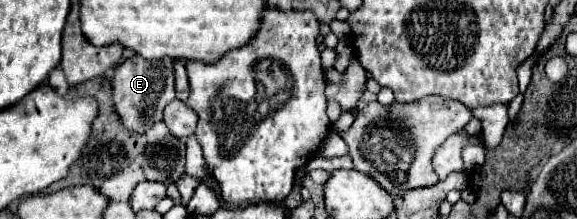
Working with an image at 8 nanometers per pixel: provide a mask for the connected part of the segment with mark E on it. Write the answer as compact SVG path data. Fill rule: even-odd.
M134 55L120 63L112 75L112 107L118 115L120 123L132 131L132 133L144 133L154 123L162 121L164 107L176 97L174 93L174 59L162 57L162 59L142 59L140 55Z

